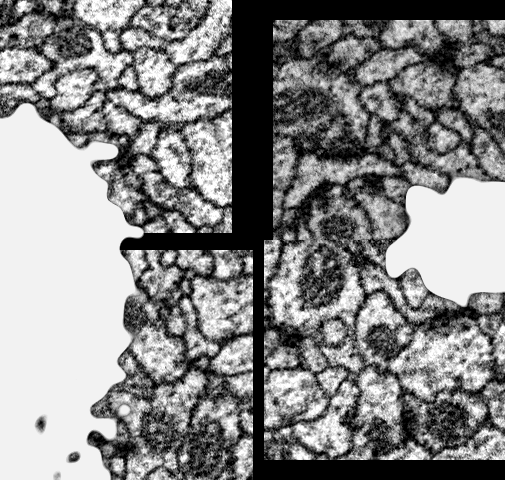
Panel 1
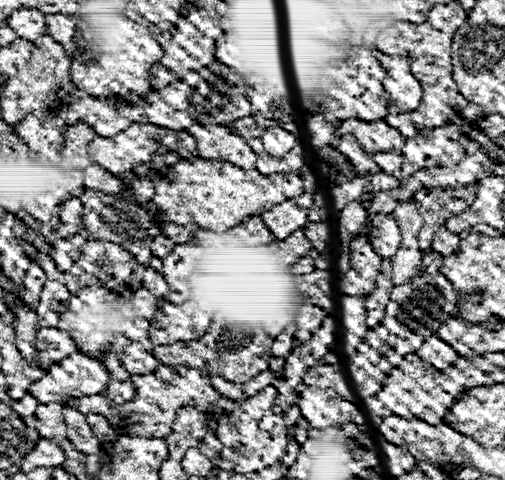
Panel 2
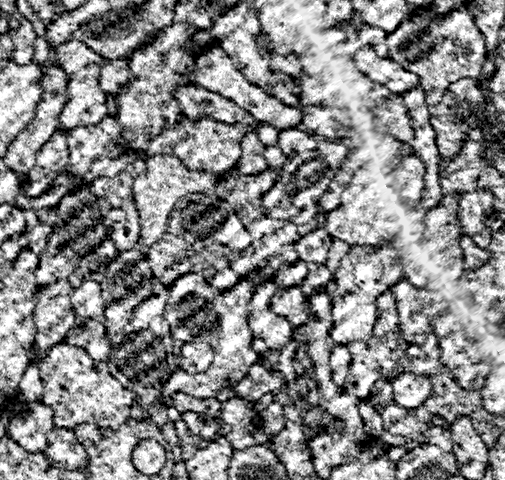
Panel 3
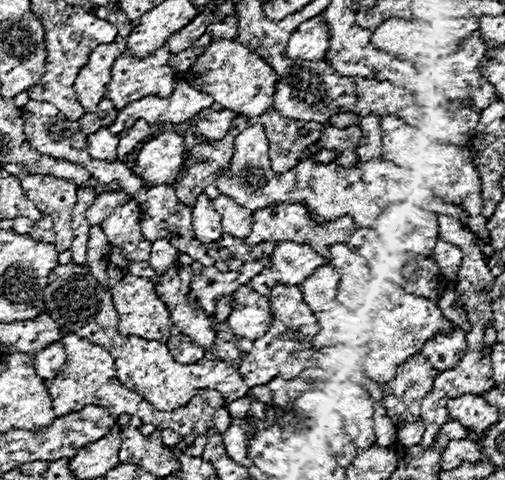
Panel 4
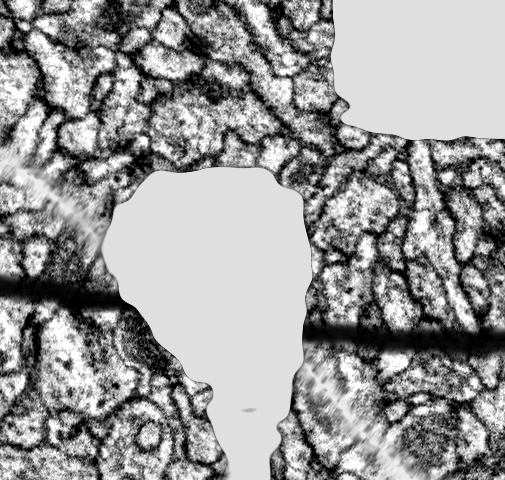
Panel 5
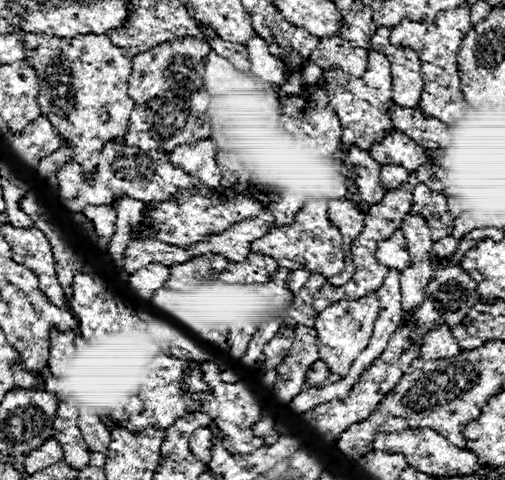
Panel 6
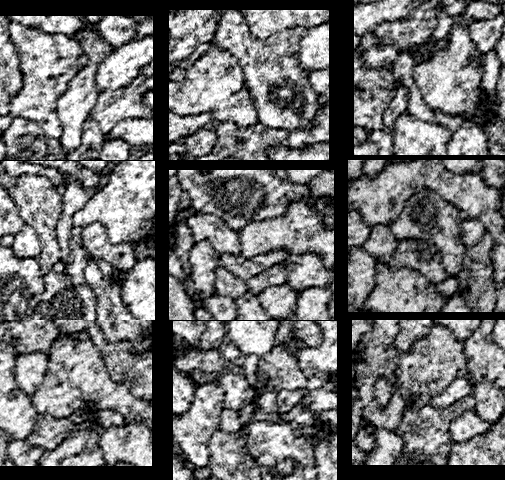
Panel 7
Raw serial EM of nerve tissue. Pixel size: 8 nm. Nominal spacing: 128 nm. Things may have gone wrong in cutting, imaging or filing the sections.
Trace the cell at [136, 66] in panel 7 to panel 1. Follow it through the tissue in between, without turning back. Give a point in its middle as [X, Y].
[71, 91]

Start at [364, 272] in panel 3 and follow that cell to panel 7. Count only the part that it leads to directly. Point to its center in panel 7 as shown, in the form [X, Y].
[149, 294]

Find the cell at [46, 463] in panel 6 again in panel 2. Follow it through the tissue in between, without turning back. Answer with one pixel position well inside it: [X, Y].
[48, 452]

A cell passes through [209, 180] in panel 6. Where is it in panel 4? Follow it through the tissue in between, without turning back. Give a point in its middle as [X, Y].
[344, 141]

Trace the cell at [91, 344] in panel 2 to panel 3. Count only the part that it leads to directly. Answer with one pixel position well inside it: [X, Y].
[128, 283]

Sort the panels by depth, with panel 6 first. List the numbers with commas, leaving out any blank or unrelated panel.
6, 2, 4, 7, 3, 5, 1

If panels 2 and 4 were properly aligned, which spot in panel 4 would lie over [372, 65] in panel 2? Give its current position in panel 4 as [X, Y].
[121, 53]

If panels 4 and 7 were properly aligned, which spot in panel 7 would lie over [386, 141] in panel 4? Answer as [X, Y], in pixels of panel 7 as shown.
[399, 142]

